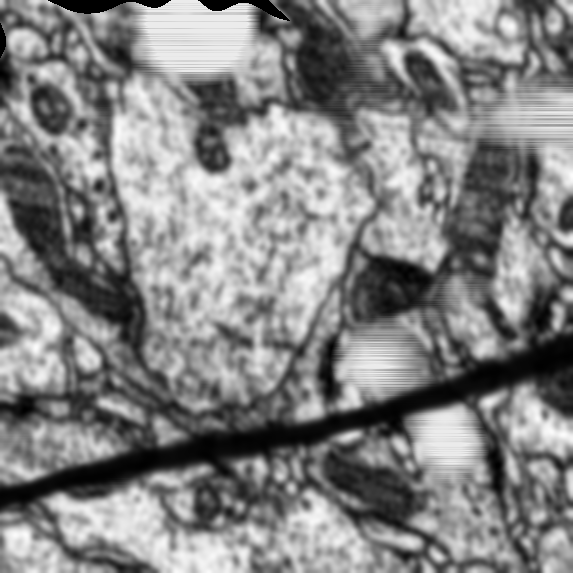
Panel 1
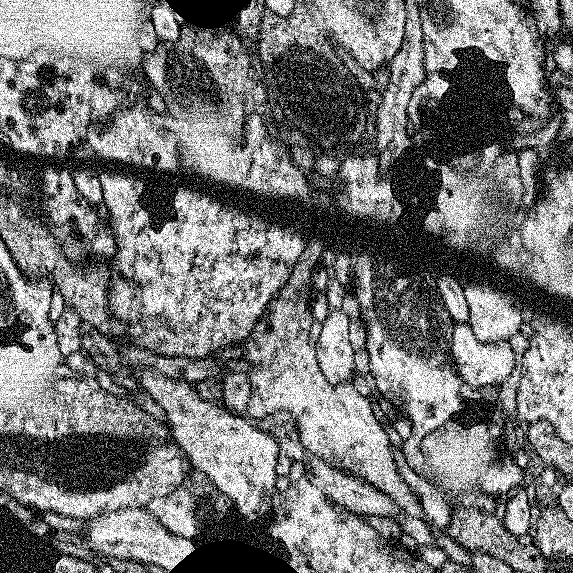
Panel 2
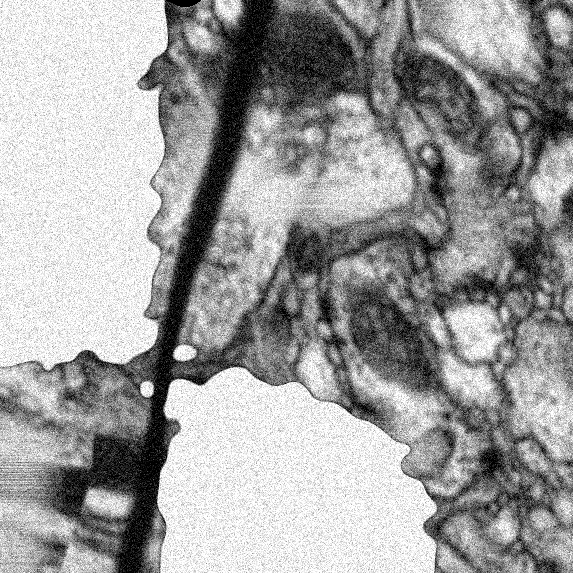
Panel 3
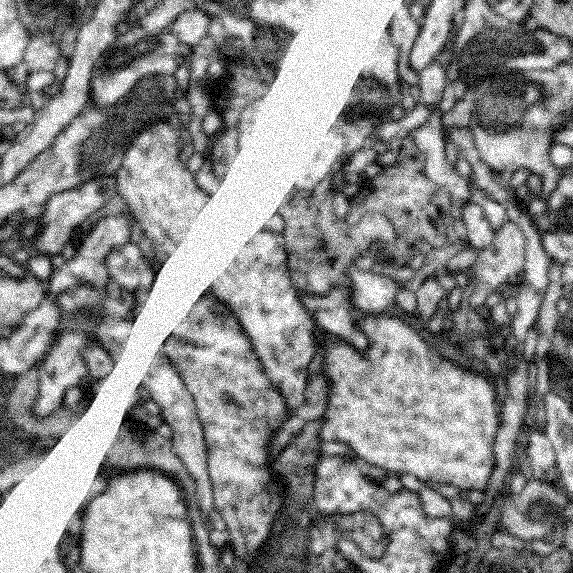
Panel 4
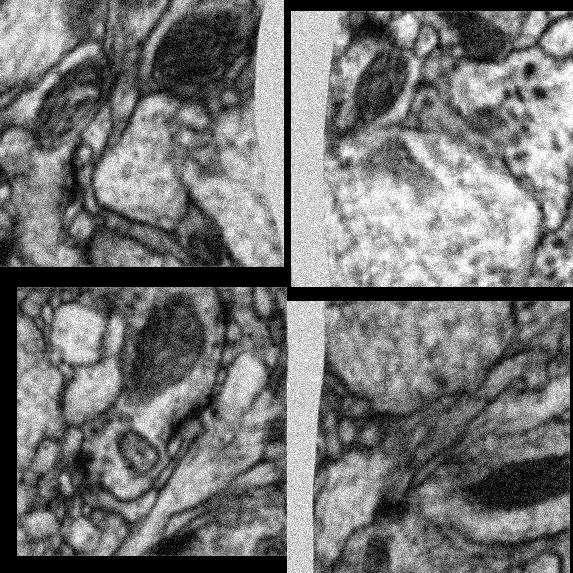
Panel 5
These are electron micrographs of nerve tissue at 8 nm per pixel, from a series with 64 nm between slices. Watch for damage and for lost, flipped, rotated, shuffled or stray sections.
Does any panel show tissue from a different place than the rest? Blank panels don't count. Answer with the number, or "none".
4

